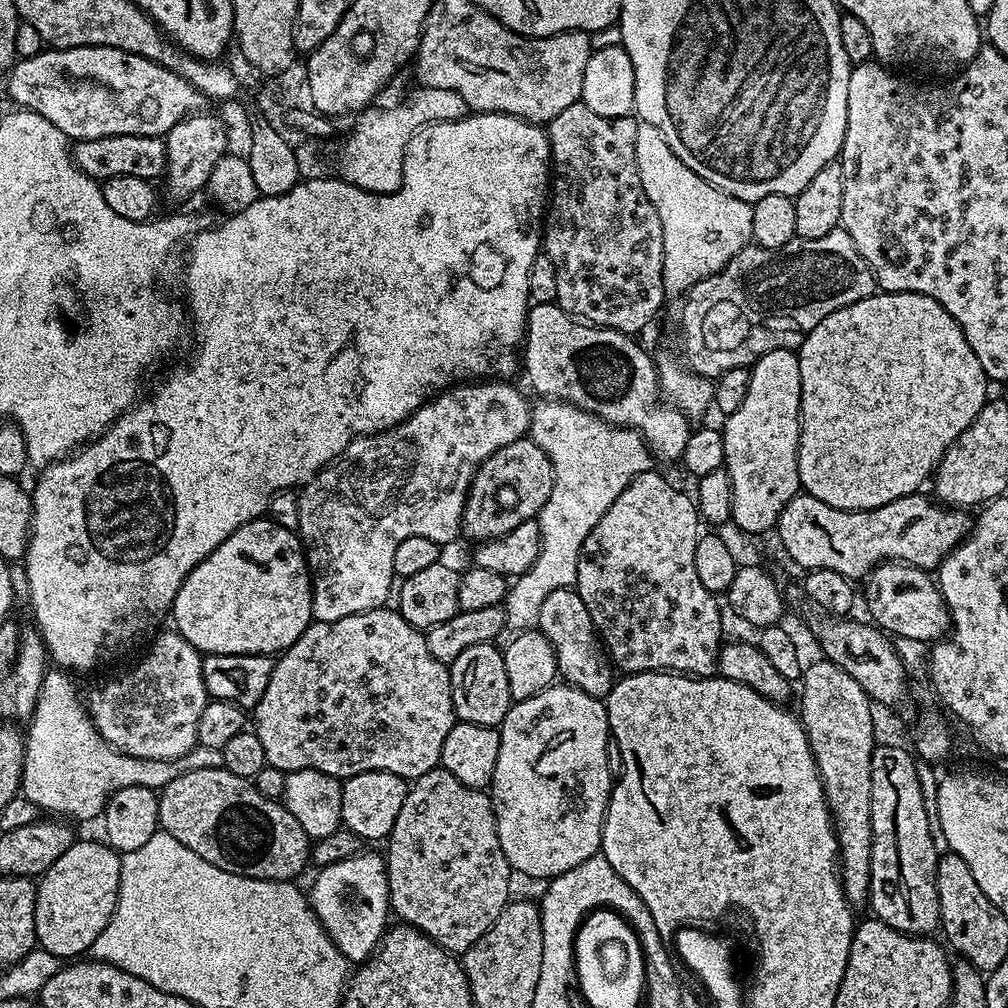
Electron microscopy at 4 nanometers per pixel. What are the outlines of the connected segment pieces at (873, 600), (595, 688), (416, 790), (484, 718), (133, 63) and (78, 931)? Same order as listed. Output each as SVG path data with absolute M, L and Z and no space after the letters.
M885 562L876 565L866 577L864 588L864 600L868 603L868 612L871 623L877 628L891 634L893 637L920 639L925 642L939 642L949 635L950 621L948 607L940 593L939 583L932 580L923 568L915 568L913 564L899 562Z
M572 588L554 590L542 602L542 614L538 614L538 630L554 646L556 670L559 679L566 684L573 684L591 696L607 698L614 683L614 676L608 673L610 660L602 647L602 641L596 635L596 627L586 610L586 602Z
M437 766L429 770L426 774L422 774L417 780L411 781L406 794L406 802L402 802L402 810L398 814L397 820L394 822L394 830L389 834L386 841L386 867L388 869L388 903L391 911L400 915L399 919L403 923L410 924L417 928L422 934L430 937L438 946L442 946L448 952L453 954L463 954L468 951L470 946L474 946L474 942L478 942L478 938L482 938L482 934L486 934L486 930L490 930L490 926L494 922L494 918L498 918L498 914L502 914L502 910L510 902L508 896L508 883L514 879L514 873L506 854L502 854L502 842L498 842L498 826L496 825L496 812L492 809L492 798L487 791L479 788L471 788L462 782L458 782L458 778L454 778L454 774L450 774L442 766Z
M495 643L464 648L450 666L452 697L457 721L495 728L506 718L513 706L510 682L506 682L504 653Z
M78 46L41 50L37 56L17 59L6 73L13 105L42 114L58 130L77 142L110 135L167 137L178 122L205 111L206 97L186 78L110 46Z
M77 839L39 877L36 884L36 901L34 902L34 930L36 931L36 943L43 951L54 954L58 958L80 958L91 949L92 943L113 923L112 915L118 912L118 886L120 885L120 858L121 853L108 847L107 843L96 840Z

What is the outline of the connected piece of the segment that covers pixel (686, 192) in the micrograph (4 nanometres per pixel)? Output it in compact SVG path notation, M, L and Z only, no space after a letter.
M637 123L636 153L646 198L654 202L654 210L658 210L658 218L662 218L664 290L669 297L680 298L698 281L723 270L734 254L753 243L752 204L698 178L698 174L670 150L666 138L662 138L654 126Z

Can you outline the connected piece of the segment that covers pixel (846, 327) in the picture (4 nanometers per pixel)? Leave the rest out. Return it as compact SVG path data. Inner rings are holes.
M885 292L862 298L842 310L834 310L834 314L826 314L810 334L800 343L798 349L800 357L800 377L802 390L800 391L800 445L798 446L798 474L800 487L807 495L826 502L826 506L834 506L842 510L870 510L878 506L886 506L886 502L894 502L903 496L919 493L924 479L931 477L936 471L936 465L946 454L946 450L974 422L978 410L989 399L988 387L990 381L970 342L966 342L966 334L958 326L958 322L934 298L923 296L917 292Z

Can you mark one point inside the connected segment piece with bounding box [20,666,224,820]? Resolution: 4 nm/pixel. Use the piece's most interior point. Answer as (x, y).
(68, 767)

